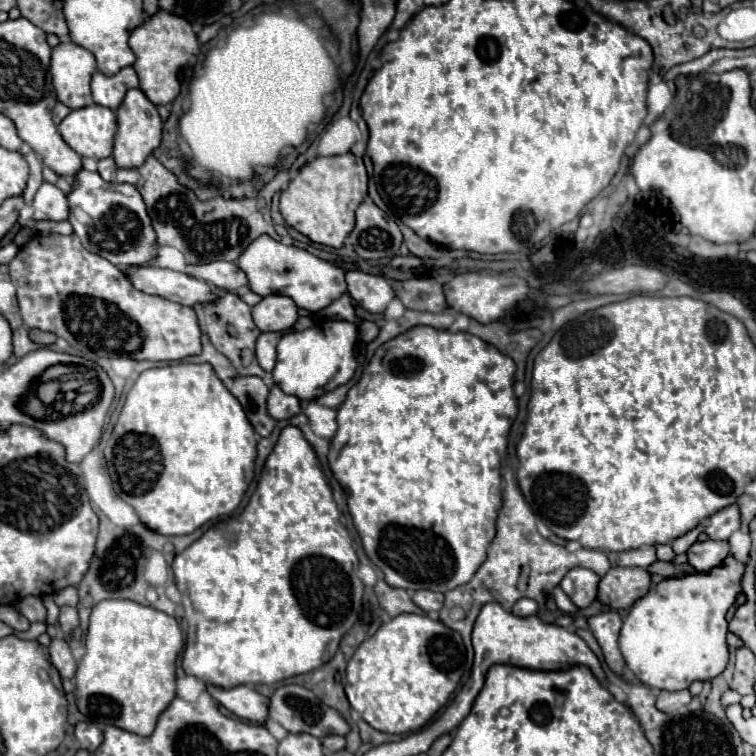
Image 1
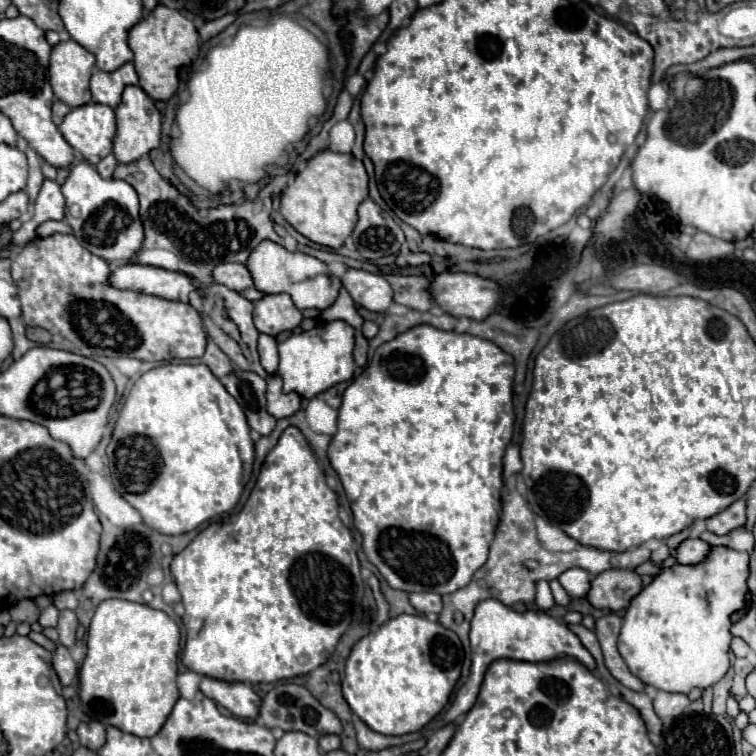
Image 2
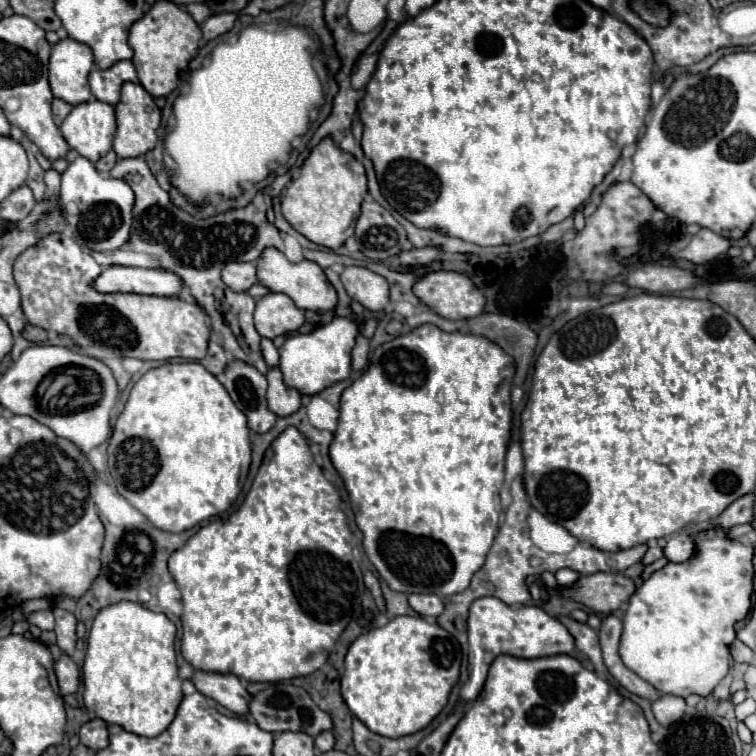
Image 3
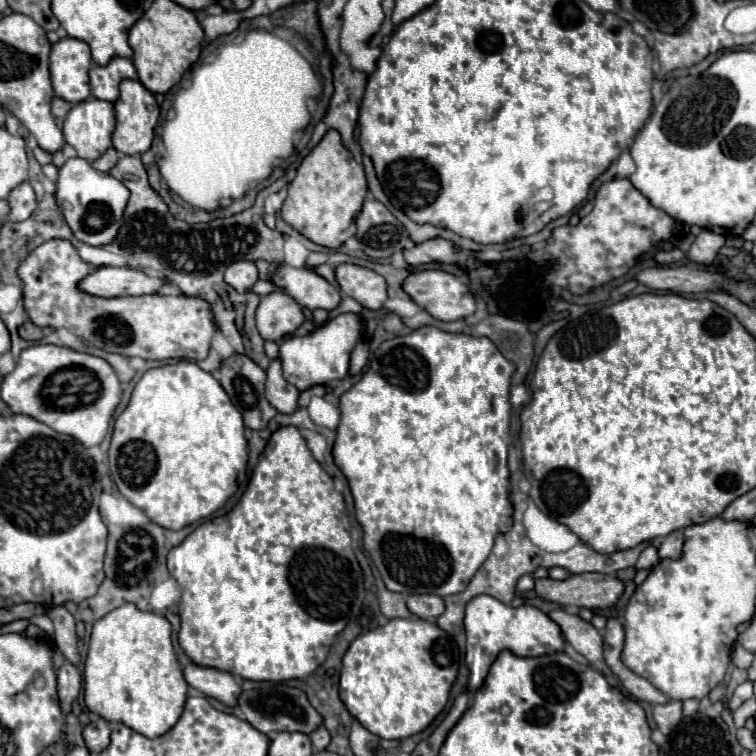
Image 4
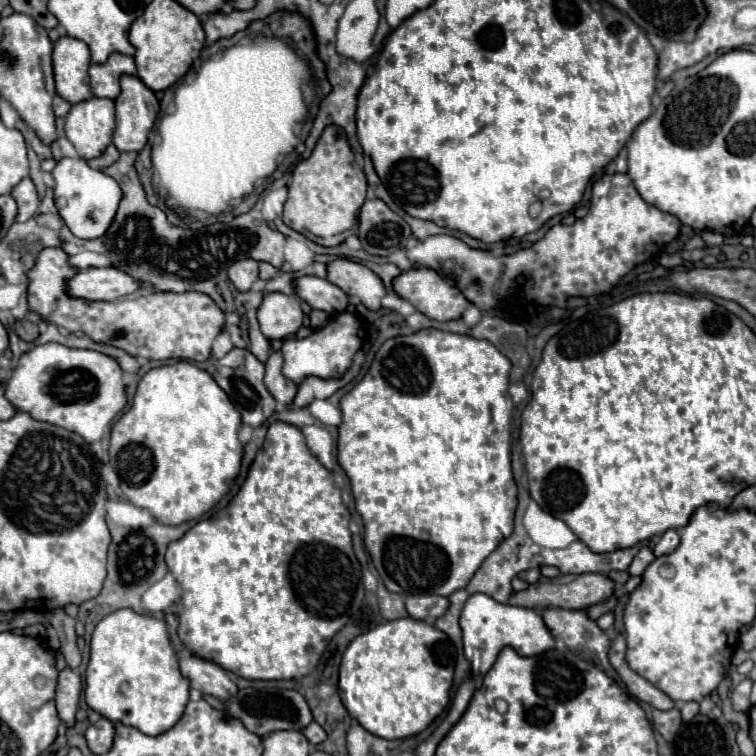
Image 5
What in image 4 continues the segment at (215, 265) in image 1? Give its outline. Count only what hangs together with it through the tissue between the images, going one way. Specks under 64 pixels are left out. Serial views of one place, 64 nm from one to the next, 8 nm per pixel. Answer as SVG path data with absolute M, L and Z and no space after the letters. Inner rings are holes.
M235 260L226 268L224 282L236 292L248 292L258 282L258 268L252 261Z

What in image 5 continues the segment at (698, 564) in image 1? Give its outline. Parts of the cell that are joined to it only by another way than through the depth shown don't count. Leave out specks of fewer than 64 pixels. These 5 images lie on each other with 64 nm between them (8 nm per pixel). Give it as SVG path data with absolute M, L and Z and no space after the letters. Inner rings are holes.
M668 530L662 540L654 546L654 554L656 556L666 556L666 554L672 554L680 544L680 536L678 536L678 530Z

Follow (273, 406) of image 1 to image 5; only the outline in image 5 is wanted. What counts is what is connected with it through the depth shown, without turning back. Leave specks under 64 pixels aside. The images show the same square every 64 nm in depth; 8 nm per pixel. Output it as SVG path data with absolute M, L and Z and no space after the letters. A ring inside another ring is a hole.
M280 352L270 354L268 364L266 364L264 384L276 402L280 402L286 408L292 406L298 388L296 388L296 384L292 384L292 380L284 378L284 374L282 374L282 354Z

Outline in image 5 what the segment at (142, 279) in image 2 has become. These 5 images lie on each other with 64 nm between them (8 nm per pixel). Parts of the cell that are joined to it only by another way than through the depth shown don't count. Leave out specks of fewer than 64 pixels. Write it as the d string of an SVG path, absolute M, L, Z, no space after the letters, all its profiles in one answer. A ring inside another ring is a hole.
M86 268L68 282L68 292L76 298L112 302L136 294L144 286L146 284L118 268Z

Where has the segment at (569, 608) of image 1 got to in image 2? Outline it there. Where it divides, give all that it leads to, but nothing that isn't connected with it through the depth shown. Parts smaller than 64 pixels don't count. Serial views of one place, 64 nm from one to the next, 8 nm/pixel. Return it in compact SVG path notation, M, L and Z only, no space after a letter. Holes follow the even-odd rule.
M552 580L550 582L550 588L552 588L552 594L554 594L554 600L556 600L556 604L560 604L560 606L568 606L570 604L570 596L566 594L566 590L558 584L558 580Z

